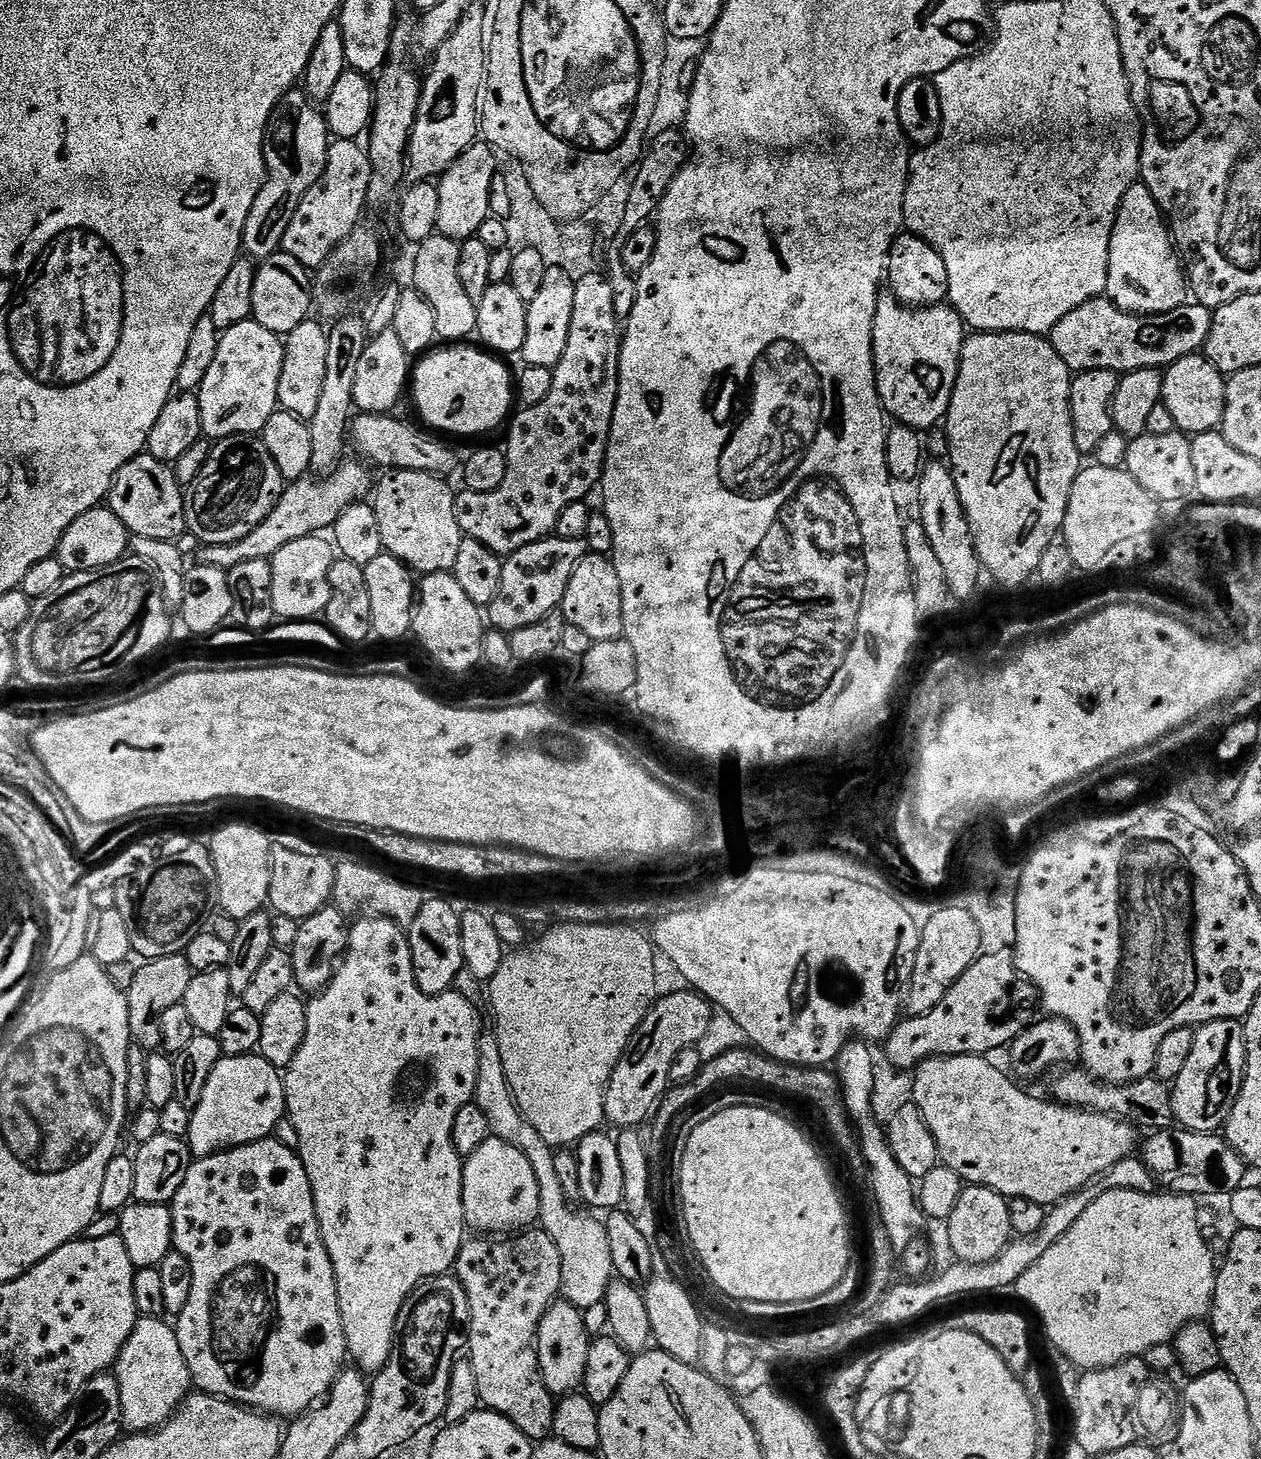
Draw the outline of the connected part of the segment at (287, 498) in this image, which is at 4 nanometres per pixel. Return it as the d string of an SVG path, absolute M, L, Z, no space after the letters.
M347 462L333 468L323 478L305 478L289 483L280 496L280 501L274 506L274 510L270 510L267 518L250 535L246 538L238 538L238 542L229 544L203 545L199 549L201 551L198 556L199 563L227 570L240 565L241 562L271 561L273 554L282 550L286 542L294 542L294 538L306 538L331 529L340 517L340 512L346 510L346 506L361 503L367 497L364 495L367 492L369 495L373 488L374 476L372 480L371 474L362 465L347 464Z

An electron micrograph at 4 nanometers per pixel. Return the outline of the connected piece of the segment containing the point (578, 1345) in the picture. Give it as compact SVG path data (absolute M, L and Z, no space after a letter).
M563 1298L549 1306L536 1331L536 1353L540 1376L553 1397L567 1397L583 1385L589 1343L590 1334L584 1325L581 1309Z

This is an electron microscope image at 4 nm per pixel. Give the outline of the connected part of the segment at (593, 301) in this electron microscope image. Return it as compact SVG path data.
M603 271L586 274L576 281L574 314L570 318L570 339L566 341L566 354L562 354L562 362L558 362L558 366L552 369L550 394L546 394L539 406L521 407L520 413L517 411L507 425L508 461L502 486L489 492L456 492L458 526L467 539L482 542L482 546L486 546L491 552L507 558L522 546L553 535L558 514L562 514L566 506L588 498L592 487L601 483L604 455L608 452L608 435L612 429L614 406L620 385L621 343L622 317L616 312L614 290L610 290L610 282Z

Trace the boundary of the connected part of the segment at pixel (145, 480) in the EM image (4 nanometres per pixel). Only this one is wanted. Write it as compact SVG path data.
M147 454L135 456L130 462L126 462L126 466L122 466L112 483L111 510L118 514L132 536L179 541L179 536L186 532L185 503L186 496L182 485L176 481L175 471L165 461L156 460Z

